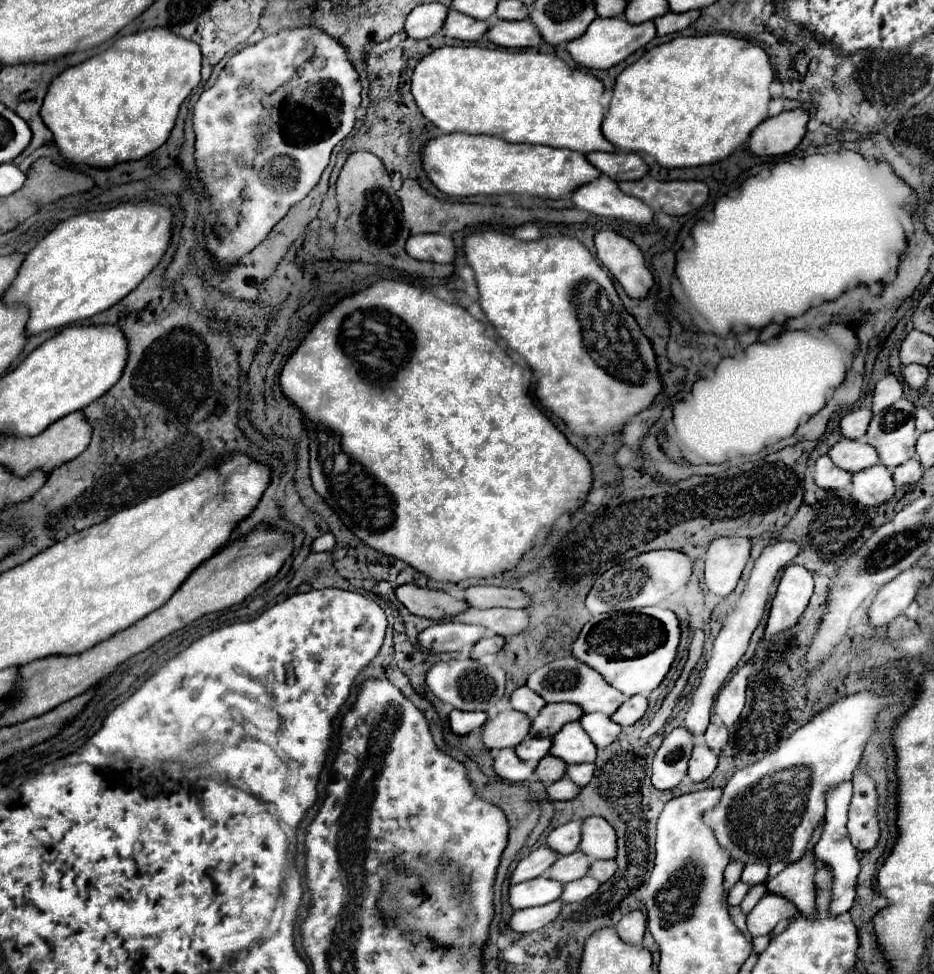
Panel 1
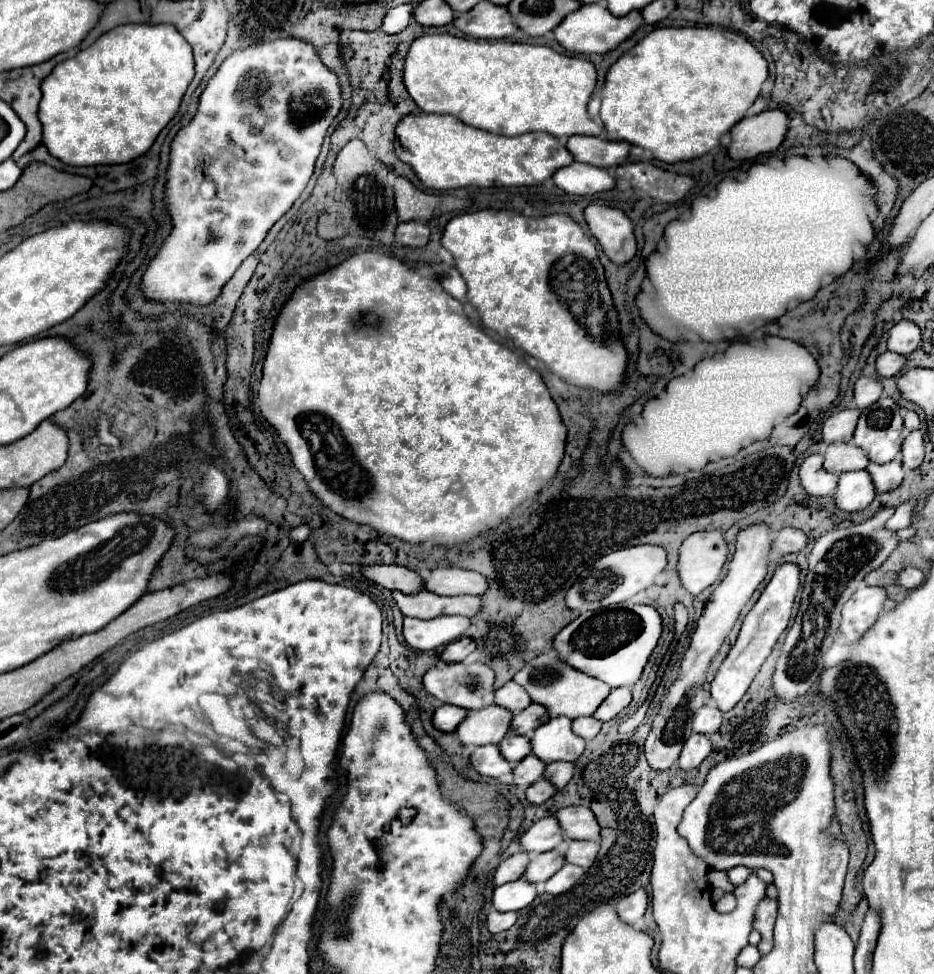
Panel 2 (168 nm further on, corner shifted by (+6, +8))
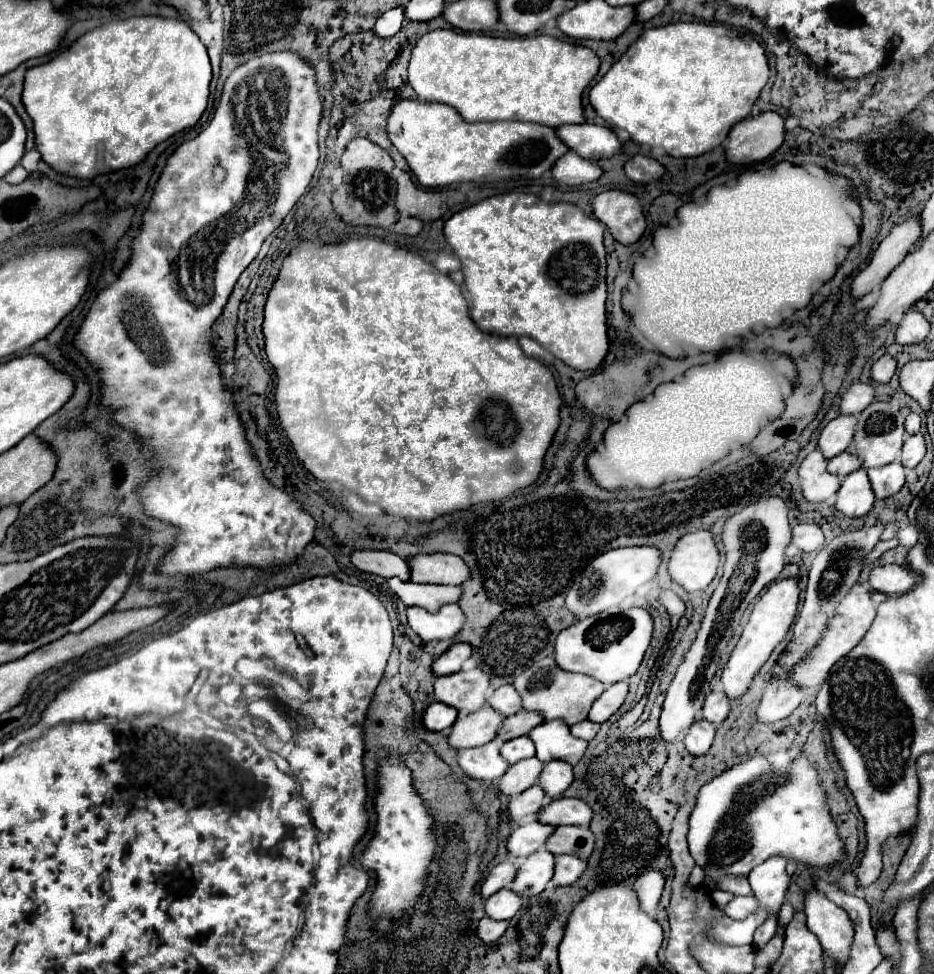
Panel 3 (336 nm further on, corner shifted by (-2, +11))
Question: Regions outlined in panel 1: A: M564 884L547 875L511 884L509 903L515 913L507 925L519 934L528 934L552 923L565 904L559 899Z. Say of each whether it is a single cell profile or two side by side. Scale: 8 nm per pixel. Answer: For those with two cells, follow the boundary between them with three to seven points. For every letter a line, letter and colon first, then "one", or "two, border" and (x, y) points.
A: two, border (558, 899), (536, 905), (515, 910)

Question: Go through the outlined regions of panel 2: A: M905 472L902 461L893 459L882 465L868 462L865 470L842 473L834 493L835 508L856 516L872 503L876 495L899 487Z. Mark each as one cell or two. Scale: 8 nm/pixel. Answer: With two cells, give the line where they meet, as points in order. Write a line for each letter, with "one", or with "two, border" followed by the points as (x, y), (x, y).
A: two, border (864, 470), (869, 475), (873, 489), (877, 494)

